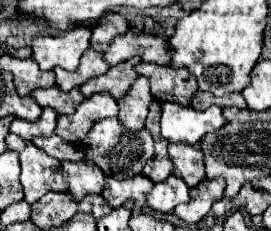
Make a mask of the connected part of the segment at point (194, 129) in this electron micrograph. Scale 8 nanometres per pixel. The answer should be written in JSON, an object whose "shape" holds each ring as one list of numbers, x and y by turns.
{"shape":[[160,102,160,106,162,138,174,144,196,144,206,132,214,132,224,124,220,106,212,106,204,112,172,102]]}

